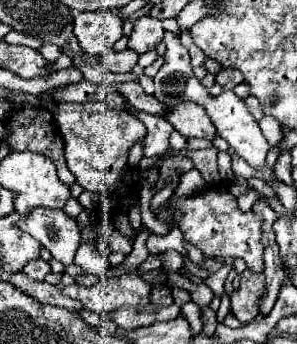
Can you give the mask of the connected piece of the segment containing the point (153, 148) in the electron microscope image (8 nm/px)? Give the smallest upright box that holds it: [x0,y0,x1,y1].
[132,108,174,156]

